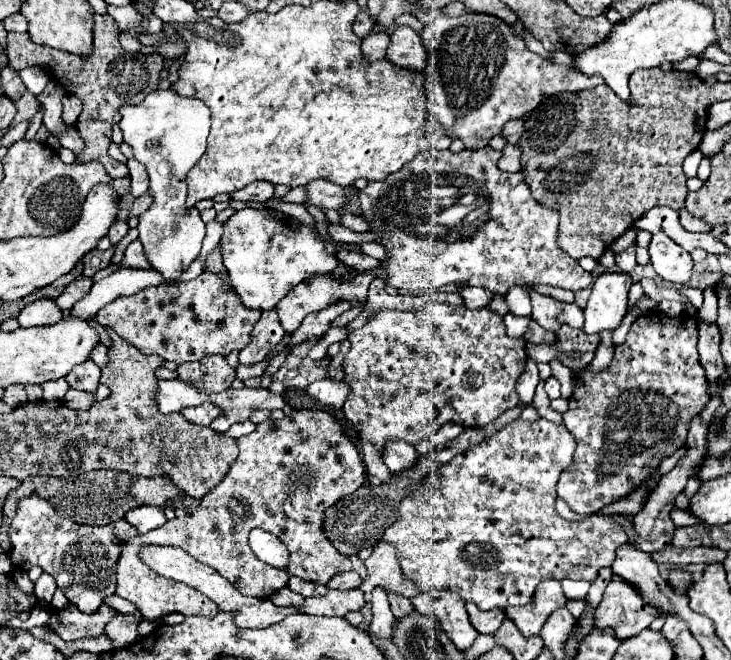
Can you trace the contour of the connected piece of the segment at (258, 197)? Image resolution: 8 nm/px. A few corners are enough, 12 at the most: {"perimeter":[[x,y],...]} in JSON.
{"perimeter":[[253,182],[231,192],[231,200],[265,202],[273,196],[275,186]]}

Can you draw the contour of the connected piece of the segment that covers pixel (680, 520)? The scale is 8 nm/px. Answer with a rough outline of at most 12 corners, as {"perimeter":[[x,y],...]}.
{"perimeter":[[671,510],[675,528],[695,526],[697,518],[689,510]]}

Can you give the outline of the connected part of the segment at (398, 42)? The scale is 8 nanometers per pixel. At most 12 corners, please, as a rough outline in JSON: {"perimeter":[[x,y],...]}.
{"perimeter":[[413,28],[389,36],[385,58],[397,68],[423,72],[427,50]]}

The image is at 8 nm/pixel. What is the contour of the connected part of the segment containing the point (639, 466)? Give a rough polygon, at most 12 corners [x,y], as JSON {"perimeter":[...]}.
{"perimeter":[[637,318],[579,370],[557,494],[595,514],[685,444],[695,318]]}

